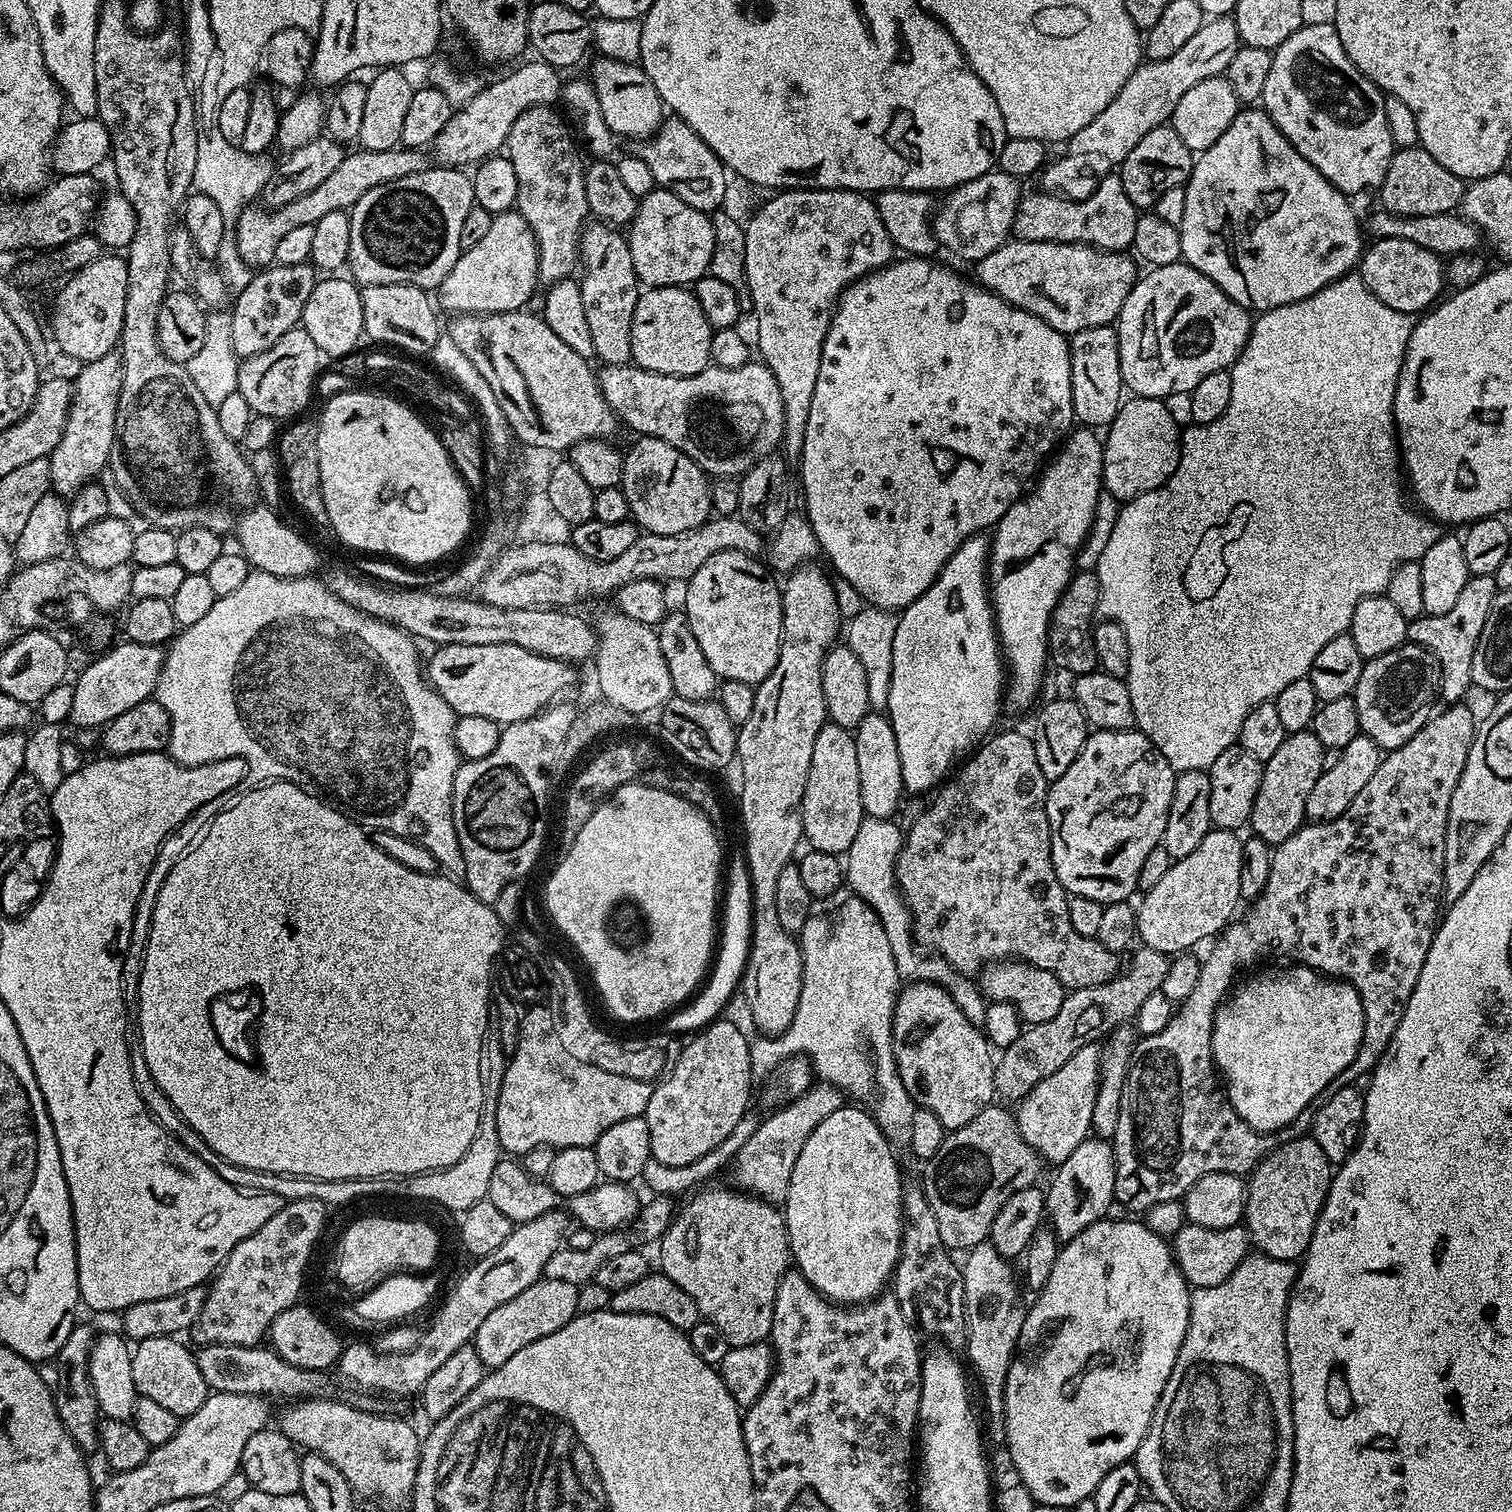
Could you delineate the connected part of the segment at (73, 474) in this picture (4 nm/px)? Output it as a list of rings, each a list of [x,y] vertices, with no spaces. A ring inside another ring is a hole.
[[[119,351],[107,352],[102,358],[87,361],[74,376],[72,402],[62,438],[51,454],[51,491],[71,498],[82,486],[93,483],[100,471],[109,467],[108,456],[114,446],[118,398],[122,394],[122,358]]]

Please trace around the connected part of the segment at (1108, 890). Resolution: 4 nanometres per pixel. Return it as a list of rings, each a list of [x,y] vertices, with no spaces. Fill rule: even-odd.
[[[1096,730],[1089,735],[1088,740],[1078,754],[1078,758],[1074,758],[1074,762],[1070,762],[1070,770],[1066,770],[1066,774],[1062,774],[1062,778],[1051,781],[1048,790],[1048,801],[1044,807],[1048,815],[1050,834],[1052,835],[1052,865],[1062,882],[1065,893],[1081,896],[1082,898],[1094,898],[1100,904],[1110,905],[1127,901],[1130,897],[1128,895],[1134,890],[1137,891],[1142,862],[1146,862],[1150,850],[1161,847],[1164,839],[1166,818],[1170,814],[1170,798],[1174,798],[1174,782],[1177,775],[1178,773],[1170,766],[1170,762],[1166,762],[1166,758],[1156,749],[1154,742],[1150,742],[1150,738],[1146,738],[1144,732],[1139,730],[1125,730],[1123,732]]]

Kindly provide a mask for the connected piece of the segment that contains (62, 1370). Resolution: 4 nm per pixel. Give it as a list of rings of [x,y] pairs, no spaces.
[[[84,1322],[77,1323],[72,1329],[70,1338],[62,1342],[62,1350],[54,1357],[56,1364],[56,1384],[54,1383],[54,1399],[56,1413],[62,1426],[74,1438],[74,1442],[85,1454],[94,1453],[100,1446],[100,1426],[102,1413],[98,1402],[94,1398],[92,1383],[88,1377],[88,1355],[92,1349],[94,1331]]]

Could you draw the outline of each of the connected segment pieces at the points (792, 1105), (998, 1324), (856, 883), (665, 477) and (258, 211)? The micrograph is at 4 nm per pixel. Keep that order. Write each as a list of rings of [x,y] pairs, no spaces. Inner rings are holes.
[[[823,1082],[813,1083],[808,1091],[803,1092],[783,1106],[777,1107],[773,1116],[763,1117],[758,1130],[754,1130],[750,1142],[738,1150],[738,1154],[730,1164],[732,1170],[731,1183],[741,1192],[766,1200],[770,1204],[783,1205],[786,1194],[790,1190],[790,1177],[794,1175],[794,1165],[798,1162],[798,1154],[802,1154],[802,1146],[806,1146],[806,1138],[814,1134],[818,1122],[830,1118],[842,1107],[846,1097],[833,1086]]]
[[[985,1242],[980,1244],[974,1249],[971,1249],[967,1253],[968,1256],[965,1260],[962,1260],[962,1271],[964,1273],[964,1317],[966,1318],[966,1326],[968,1327],[968,1342],[966,1345],[966,1353],[968,1352],[968,1360],[967,1363],[970,1365],[972,1363],[972,1368],[976,1371],[976,1376],[980,1379],[980,1388],[984,1391],[984,1408],[988,1411],[988,1420],[986,1416],[986,1424],[992,1427],[992,1440],[990,1436],[990,1470],[993,1477],[993,1483],[997,1489],[1004,1489],[1006,1487],[1014,1486],[1015,1484],[1020,1483],[1020,1475],[1018,1474],[1018,1470],[1014,1470],[1014,1462],[1010,1458],[1010,1450],[1006,1444],[1006,1426],[1004,1425],[1004,1391],[1006,1390],[1006,1374],[1010,1374],[1010,1362],[1016,1359],[1016,1347],[1018,1346],[1018,1338],[1022,1334],[1022,1322],[1024,1321],[1024,1314],[1026,1311],[1025,1305],[1022,1303],[1020,1305],[1020,1292],[1016,1289],[1016,1284],[1012,1281],[1012,1268],[1009,1261],[1002,1254],[998,1254],[998,1250],[994,1250],[992,1248],[991,1243]]]
[[[865,817],[858,828],[857,837],[844,853],[844,874],[847,887],[851,895],[857,896],[874,914],[878,914],[878,922],[882,922],[882,930],[886,930],[886,939],[890,942],[890,954],[894,954],[894,966],[898,974],[905,981],[927,982],[945,988],[954,998],[954,1002],[970,1018],[974,1027],[983,1029],[986,1022],[986,1010],[989,1001],[975,983],[972,984],[965,973],[960,972],[946,958],[933,954],[916,943],[912,931],[912,915],[904,904],[904,897],[900,895],[900,887],[896,885],[896,862],[901,852],[904,832],[898,828],[896,822],[886,819]]]
[[[653,436],[635,437],[636,441],[623,453],[624,465],[619,487],[624,489],[628,511],[631,519],[644,532],[654,534],[682,534],[686,530],[694,530],[702,526],[713,515],[712,489],[709,477],[682,450],[670,446],[670,442],[662,442],[662,438]]]
[[[397,146],[390,150],[363,150],[349,151],[344,157],[342,166],[322,182],[322,186],[314,186],[310,194],[302,194],[302,198],[294,198],[286,206],[269,210],[267,207],[249,206],[238,218],[235,226],[236,245],[238,254],[253,269],[260,270],[265,266],[271,265],[276,258],[278,250],[278,241],[280,241],[289,230],[294,230],[294,226],[306,226],[307,224],[316,224],[318,218],[323,218],[325,214],[334,214],[350,210],[366,194],[366,190],[374,190],[374,186],[382,186],[394,182],[398,178],[406,178],[410,174],[425,172],[430,166],[427,151],[417,150]]]

